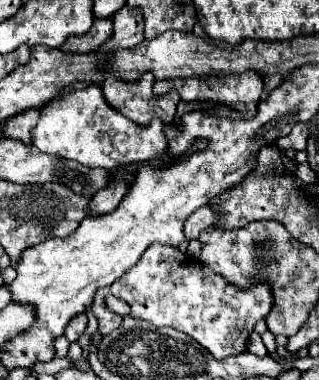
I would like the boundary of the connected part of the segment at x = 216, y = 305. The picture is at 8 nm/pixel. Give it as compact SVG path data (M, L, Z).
M150 245L132 269L128 269L114 285L104 287L94 295L92 311L98 317L100 333L94 335L94 345L98 345L106 333L118 329L122 323L120 315L110 313L104 307L104 297L108 293L124 299L130 305L132 317L150 321L158 327L178 329L204 345L216 359L244 353L254 325L272 309L272 295L266 283L252 287L250 291L242 291L208 269L202 261L180 253L176 247Z

